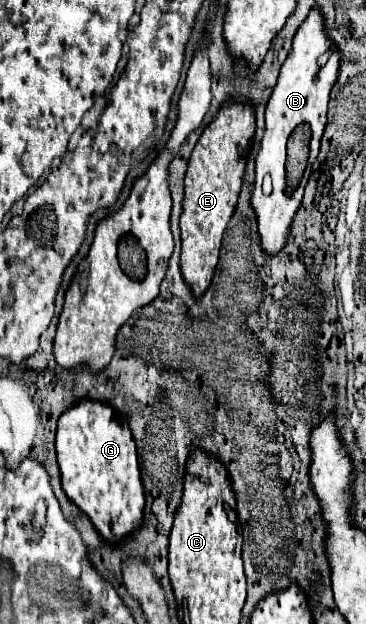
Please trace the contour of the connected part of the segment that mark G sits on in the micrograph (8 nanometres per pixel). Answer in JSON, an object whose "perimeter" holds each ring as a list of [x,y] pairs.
{"perimeter":[[[76,400],[58,420],[56,454],[62,472],[62,488],[68,498],[86,512],[108,542],[120,542],[142,522],[144,490],[138,450],[126,420],[114,420],[118,412],[100,400]]]}

